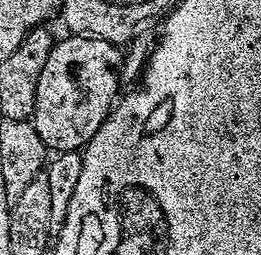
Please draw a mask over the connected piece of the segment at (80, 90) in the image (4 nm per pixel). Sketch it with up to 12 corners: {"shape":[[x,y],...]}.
{"shape":[[65,35],[46,58],[32,125],[45,149],[98,134],[121,91],[121,49]]}

